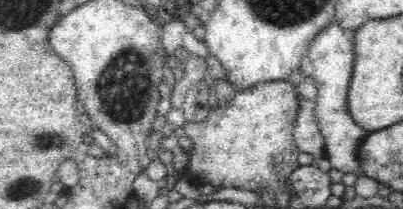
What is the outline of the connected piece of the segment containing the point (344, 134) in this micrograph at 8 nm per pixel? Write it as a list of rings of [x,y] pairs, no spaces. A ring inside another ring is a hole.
[[[331,22],[311,41],[306,55],[313,65],[311,75],[317,88],[315,115],[325,142],[325,157],[332,168],[343,172],[343,175],[363,175],[358,154],[360,145],[369,133],[353,121],[347,104],[347,90],[351,84],[355,64],[352,34],[340,27],[337,22]]]

